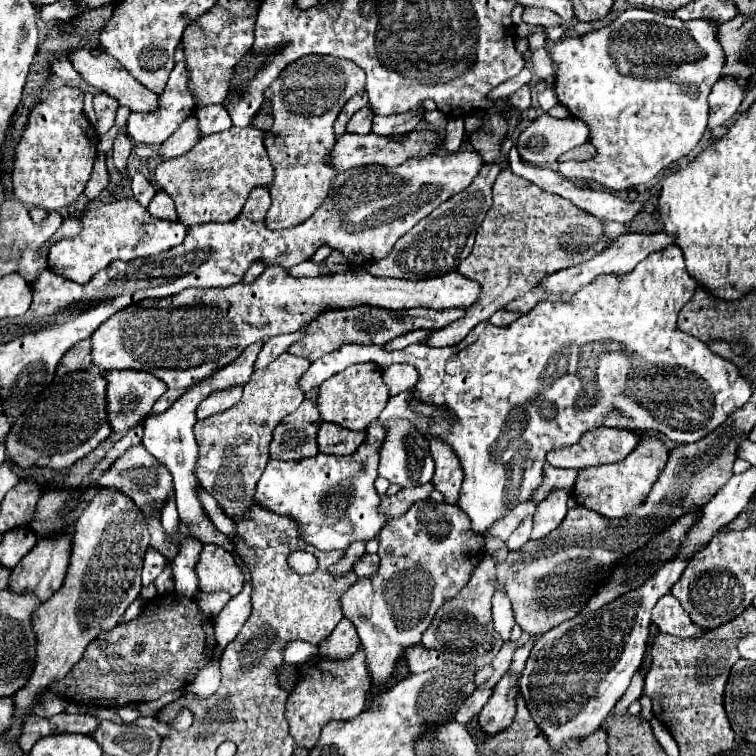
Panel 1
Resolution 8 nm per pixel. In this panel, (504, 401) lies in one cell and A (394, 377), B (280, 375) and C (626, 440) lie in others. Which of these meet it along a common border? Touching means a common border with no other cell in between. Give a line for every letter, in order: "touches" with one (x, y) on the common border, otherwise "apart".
A: touches (413, 367)
B: touches (300, 378)
C: touches (588, 431)

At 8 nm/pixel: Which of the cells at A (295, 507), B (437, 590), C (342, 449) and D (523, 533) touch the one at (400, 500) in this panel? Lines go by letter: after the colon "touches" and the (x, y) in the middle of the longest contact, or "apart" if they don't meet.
A: touches (380, 509)
B: touches (408, 509)
C: apart
D: apart

